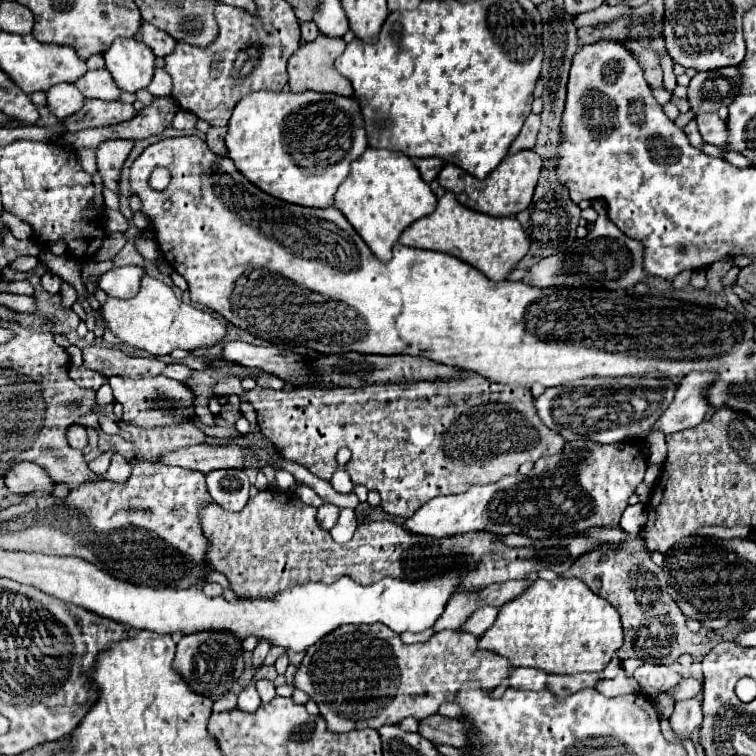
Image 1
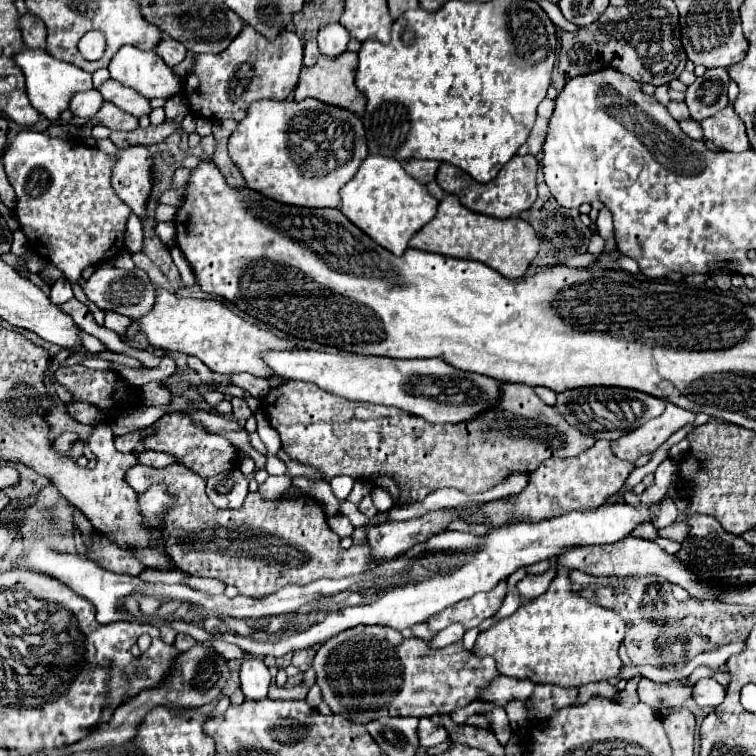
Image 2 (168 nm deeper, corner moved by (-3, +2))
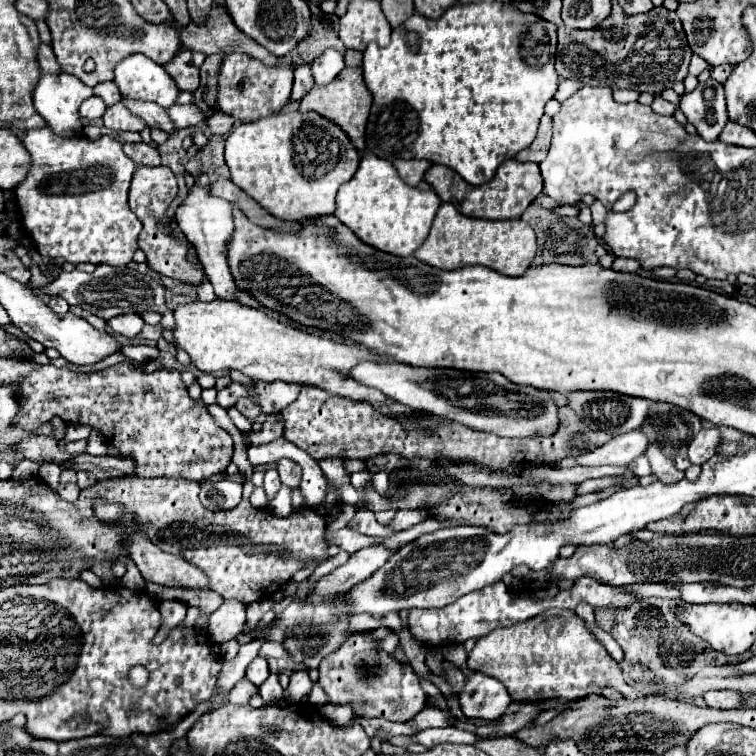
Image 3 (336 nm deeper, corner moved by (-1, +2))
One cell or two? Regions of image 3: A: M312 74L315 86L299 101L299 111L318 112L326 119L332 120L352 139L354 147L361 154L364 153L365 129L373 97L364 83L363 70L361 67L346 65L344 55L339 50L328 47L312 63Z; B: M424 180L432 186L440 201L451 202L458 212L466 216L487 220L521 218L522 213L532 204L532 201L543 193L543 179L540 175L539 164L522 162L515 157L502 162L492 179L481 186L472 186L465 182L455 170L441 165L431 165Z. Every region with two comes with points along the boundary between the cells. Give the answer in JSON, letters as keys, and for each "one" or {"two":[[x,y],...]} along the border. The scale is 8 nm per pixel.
{"A":{"two":[[346,65],[329,82],[315,85]]},"B":"one"}

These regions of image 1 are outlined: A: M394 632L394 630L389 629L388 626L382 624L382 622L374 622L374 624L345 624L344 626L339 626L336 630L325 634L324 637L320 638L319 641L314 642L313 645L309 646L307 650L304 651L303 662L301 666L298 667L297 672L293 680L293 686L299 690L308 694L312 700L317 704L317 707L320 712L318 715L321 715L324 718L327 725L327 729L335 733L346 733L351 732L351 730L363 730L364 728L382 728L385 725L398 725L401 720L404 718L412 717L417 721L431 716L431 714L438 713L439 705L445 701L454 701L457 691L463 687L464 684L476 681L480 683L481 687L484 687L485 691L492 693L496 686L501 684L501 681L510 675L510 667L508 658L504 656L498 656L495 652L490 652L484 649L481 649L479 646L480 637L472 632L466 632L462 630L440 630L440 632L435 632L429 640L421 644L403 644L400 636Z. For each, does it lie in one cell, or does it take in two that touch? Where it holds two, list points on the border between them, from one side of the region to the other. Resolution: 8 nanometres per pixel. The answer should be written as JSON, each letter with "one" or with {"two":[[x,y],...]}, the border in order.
{"A":"one"}

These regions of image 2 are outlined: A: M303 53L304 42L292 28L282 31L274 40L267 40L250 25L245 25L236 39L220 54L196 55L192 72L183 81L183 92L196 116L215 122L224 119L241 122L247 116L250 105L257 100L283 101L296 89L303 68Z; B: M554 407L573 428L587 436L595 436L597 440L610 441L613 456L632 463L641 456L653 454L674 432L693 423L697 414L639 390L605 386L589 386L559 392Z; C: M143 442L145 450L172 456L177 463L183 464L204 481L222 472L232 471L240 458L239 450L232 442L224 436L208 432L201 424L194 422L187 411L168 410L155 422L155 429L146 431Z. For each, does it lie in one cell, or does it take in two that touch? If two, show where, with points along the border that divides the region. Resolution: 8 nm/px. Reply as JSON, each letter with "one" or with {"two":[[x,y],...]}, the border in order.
{"A":"one","B":{"two":[[667,402],[658,415],[651,417],[642,425],[610,441]]},"C":"one"}

